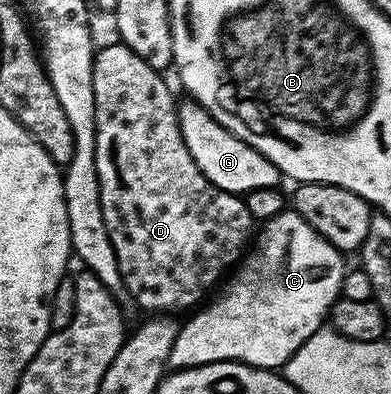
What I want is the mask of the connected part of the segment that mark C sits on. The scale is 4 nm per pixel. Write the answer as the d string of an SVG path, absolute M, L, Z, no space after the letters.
M287 208L276 216L267 219L259 236L255 237L251 248L243 257L239 268L230 280L229 278L223 283L223 286L211 297L210 304L205 303L199 307L196 313L186 324L185 322L179 327L176 340L173 342L172 352L169 353L167 365L171 369L186 369L188 367L206 366L208 363L235 361L248 363L249 366L260 367L262 369L279 369L290 359L295 352L302 347L315 332L323 327L326 317L329 315L331 307L341 297L343 276L346 274L347 267L344 264L343 253L336 249L330 242L324 240L322 236L303 217L296 213L292 208Z

